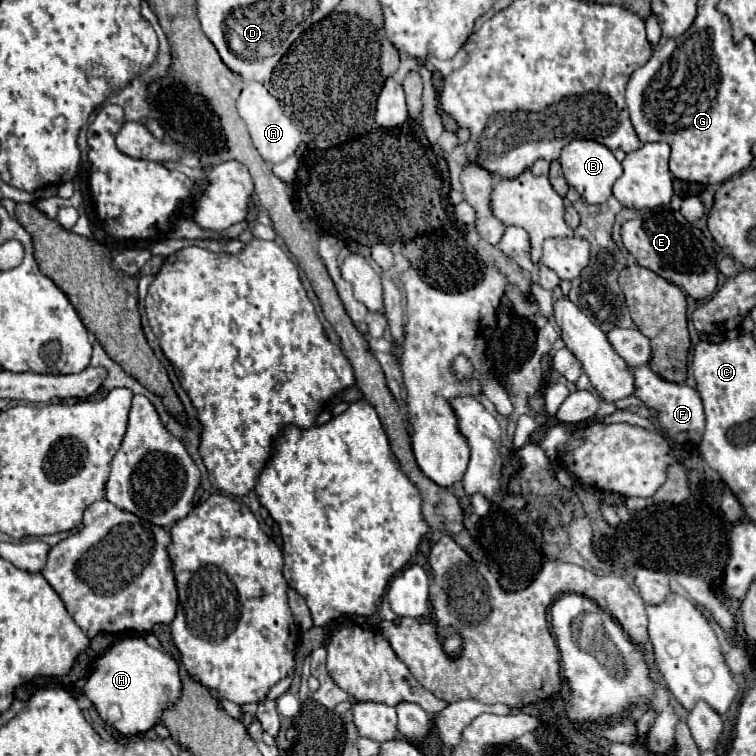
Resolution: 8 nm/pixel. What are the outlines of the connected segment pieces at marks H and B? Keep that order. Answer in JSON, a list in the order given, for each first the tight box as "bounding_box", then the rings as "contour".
[{"bounding_box":[85,637,179,735],"contour":[[[131,637],[115,643],[103,657],[97,659],[93,673],[87,679],[85,695],[97,707],[101,719],[113,725],[123,735],[149,731],[165,707],[171,707],[179,695],[179,665],[177,661],[151,645],[143,637]]]},{"bounding_box":[559,139,621,205],"contour":[[[575,139],[569,145],[565,145],[561,151],[559,163],[563,167],[567,183],[575,187],[577,193],[587,203],[595,203],[595,205],[605,203],[611,197],[611,187],[621,177],[621,163],[615,159],[613,151],[591,139]]]}]

